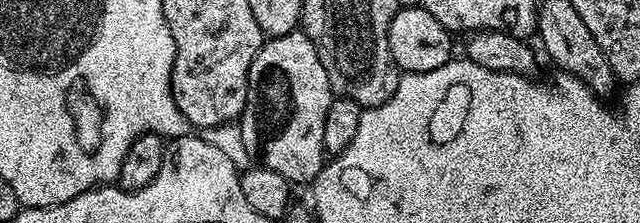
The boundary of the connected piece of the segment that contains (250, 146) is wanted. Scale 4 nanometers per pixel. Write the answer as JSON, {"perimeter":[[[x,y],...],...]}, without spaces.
{"perimeter":[[[296,31],[264,40],[259,54],[253,59],[253,67],[249,67],[247,98],[243,114],[237,122],[244,151],[255,157],[251,159],[258,164],[277,171],[277,175],[285,175],[285,179],[296,186],[303,185],[306,181],[307,184],[314,182],[315,176],[321,172],[325,164],[325,115],[329,115],[332,100],[329,75],[325,75],[325,67],[321,67],[317,47],[313,47],[306,33]]]}

